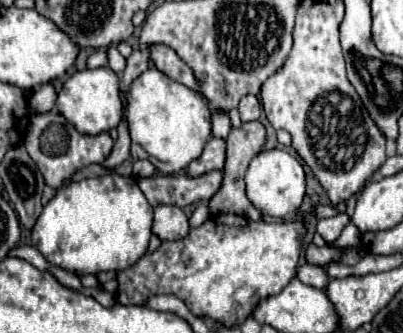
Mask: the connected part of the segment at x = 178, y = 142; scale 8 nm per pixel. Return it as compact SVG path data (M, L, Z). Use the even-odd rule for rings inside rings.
M150 67L130 85L130 93L126 93L126 119L132 137L132 159L148 159L164 175L186 169L202 153L212 129L208 101L194 89L166 77L156 67Z

